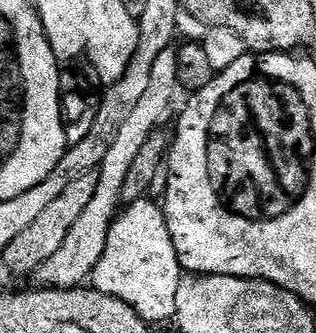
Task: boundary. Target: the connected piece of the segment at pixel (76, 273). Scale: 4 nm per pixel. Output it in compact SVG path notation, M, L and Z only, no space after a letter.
M174 48L161 51L161 55L157 55L157 63L153 63L153 76L149 78L149 87L145 90L145 95L141 95L137 107L133 107L133 111L125 118L125 123L121 123L121 131L117 131L109 152L99 164L99 182L97 191L93 191L93 199L89 199L85 211L81 211L81 216L77 218L77 223L73 223L65 243L61 243L61 247L49 259L45 259L45 263L41 263L37 270L40 286L73 289L82 286L86 282L83 280L86 277L88 280L94 274L101 255L105 255L111 224L121 209L121 187L125 187L129 167L135 162L141 147L145 147L145 139L149 139L149 135L153 135L164 124L159 118L159 109L164 109L168 114L172 112L171 100L175 97L175 91L180 88L178 59L179 54Z

